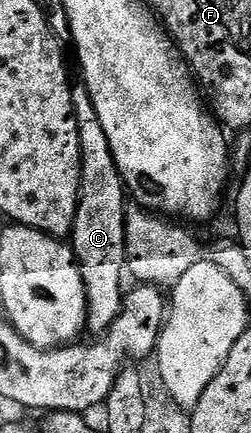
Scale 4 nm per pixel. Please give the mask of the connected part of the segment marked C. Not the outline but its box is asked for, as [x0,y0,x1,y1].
[70,80,126,336]

